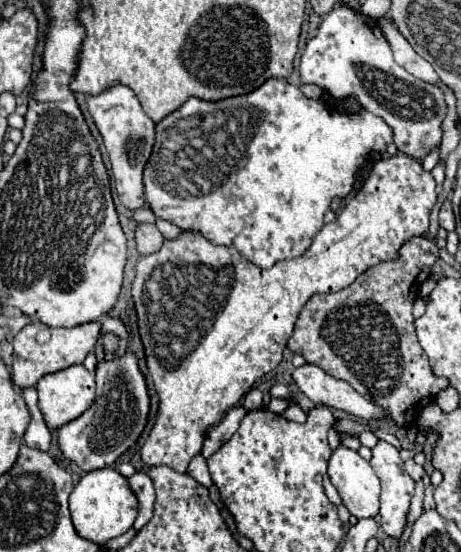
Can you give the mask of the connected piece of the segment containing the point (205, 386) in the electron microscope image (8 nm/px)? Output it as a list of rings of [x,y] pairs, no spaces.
[[[395,154],[373,164],[363,188],[347,202],[335,222],[321,228],[305,254],[277,262],[269,270],[247,262],[233,246],[213,246],[199,232],[183,232],[175,240],[165,240],[159,252],[141,258],[133,280],[133,300],[147,366],[159,394],[159,414],[141,448],[143,462],[149,466],[165,464],[175,472],[185,472],[189,460],[201,452],[207,430],[219,424],[227,410],[237,406],[253,384],[281,362],[287,338],[305,302],[313,294],[347,288],[367,268],[393,260],[403,242],[427,234],[429,212],[435,200],[437,192],[431,172],[425,172],[419,160],[407,154]]]

